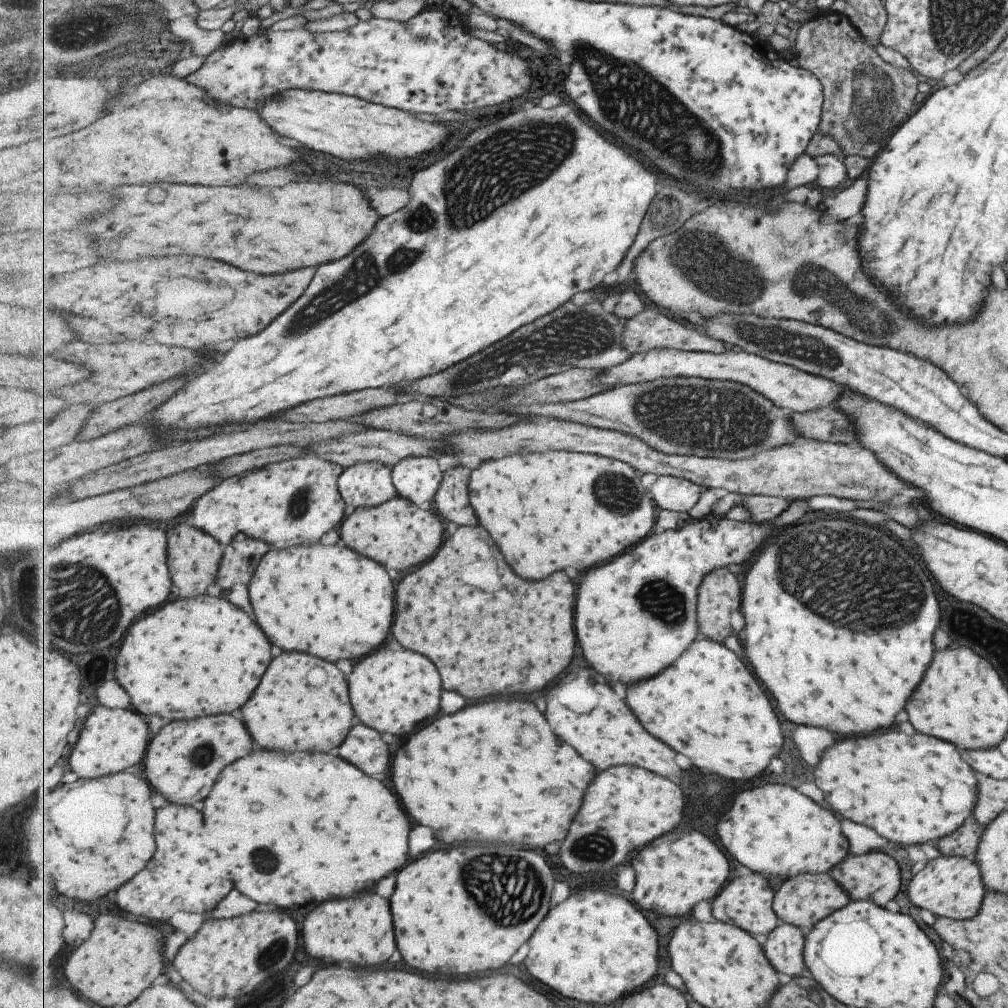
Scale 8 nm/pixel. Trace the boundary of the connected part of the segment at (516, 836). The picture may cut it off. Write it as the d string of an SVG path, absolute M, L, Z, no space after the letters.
M517 698L473 704L453 716L441 716L425 726L423 732L413 734L405 750L401 746L393 760L393 784L405 810L417 824L431 826L445 844L487 840L545 848L549 842L563 840L573 826L573 818L593 778L595 766L581 758L575 748L559 740L533 702Z

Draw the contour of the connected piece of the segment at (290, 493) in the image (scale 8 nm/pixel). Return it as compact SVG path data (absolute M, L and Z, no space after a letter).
M307 454L269 464L244 476L230 477L219 482L216 488L195 504L191 511L193 525L211 533L223 546L232 544L238 536L255 537L277 549L320 543L329 530L342 524L345 519L346 503L339 486L344 470L339 464Z

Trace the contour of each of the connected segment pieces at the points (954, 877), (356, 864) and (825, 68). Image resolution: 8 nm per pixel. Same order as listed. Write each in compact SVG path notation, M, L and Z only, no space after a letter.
M940 855L929 860L925 867L911 878L907 897L912 905L935 917L964 920L977 913L984 892L985 888L973 859Z
M265 750L265 752L257 752L257 754L251 754L249 758L245 758L245 760L239 760L237 764L231 764L229 768L225 768L225 772L223 772L225 776L221 776L221 780L217 780L217 788L213 788L213 792L209 794L209 800L205 800L205 806L203 806L203 812L205 812L205 822L207 822L207 828L209 828L209 832L211 832L211 838L213 838L213 848L217 846L217 848L221 848L221 854L225 852L225 860L231 860L231 864L233 864L233 878L235 878L235 886L239 888L239 890L243 890L243 894L247 894L247 896L253 896L253 900L257 900L259 904L279 904L281 908L293 908L295 904L297 906L305 906L305 904L309 904L309 902L325 902L325 900L329 900L329 898L341 898L341 896L353 896L353 894L357 894L357 892L361 892L361 890L371 890L381 878L385 878L387 874L391 874L391 872L395 872L395 870L401 870L407 862L409 862L409 834L411 834L411 824L409 824L409 820L407 820L407 814L403 812L403 808L401 808L401 804L399 804L399 800L395 798L395 794L385 786L383 788L383 782L381 780L377 780L377 778L373 778L373 776L367 776L363 770L359 770L357 766L353 766L353 764L349 764L347 760L343 760L343 758L335 758L335 756L329 756L329 754L309 754L309 752L297 752L297 754L281 754L281 752L269 752L269 750Z
M838 7L818 13L801 24L797 30L795 51L800 68L811 72L823 86L823 111L816 133L833 137L845 156L869 159L875 156L875 152L881 152L885 140L889 140L889 136L893 136L893 132L903 124L893 120L897 116L897 104L905 120L917 111L914 100L918 93L917 78L909 69L881 60L873 46L864 42Z

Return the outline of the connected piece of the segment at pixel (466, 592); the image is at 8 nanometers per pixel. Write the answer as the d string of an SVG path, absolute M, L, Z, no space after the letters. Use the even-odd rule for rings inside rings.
M461 526L431 562L405 576L399 584L397 624L393 624L393 634L405 648L425 652L425 656L441 668L441 674L447 672L445 690L459 690L471 700L501 694L527 694L549 686L573 662L577 652L575 600L577 588L567 572L555 572L543 582L523 580L505 562L505 556L487 528Z

